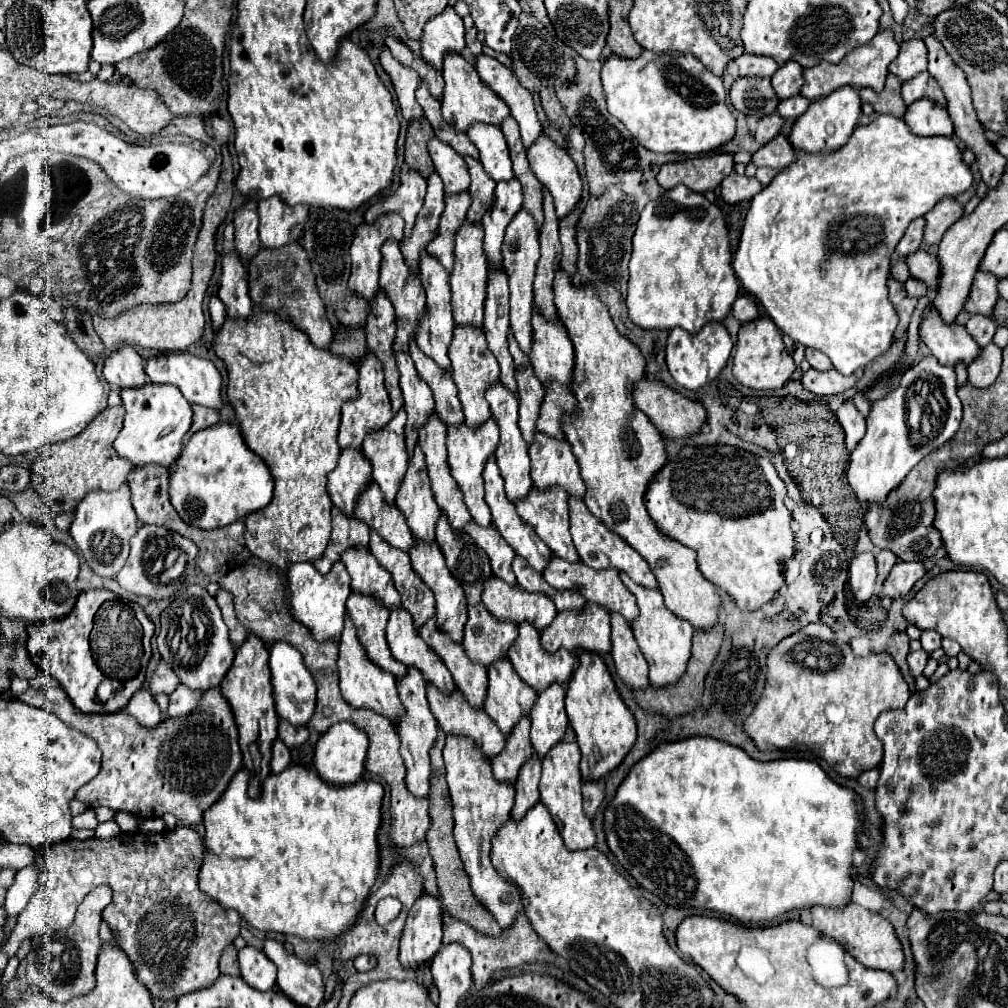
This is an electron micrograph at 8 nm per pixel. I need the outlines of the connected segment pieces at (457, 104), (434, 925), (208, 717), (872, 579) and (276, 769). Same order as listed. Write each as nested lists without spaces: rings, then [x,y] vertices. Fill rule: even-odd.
[[[446,55],[442,73],[446,83],[444,97],[442,97],[442,115],[444,115],[444,121],[456,131],[466,133],[474,123],[500,127],[500,123],[510,115],[506,103],[480,81],[476,69],[468,61],[464,61],[462,55]]]
[[[424,891],[408,919],[400,939],[400,963],[404,967],[420,967],[430,961],[442,945],[442,907],[440,899]]]
[[[58,685],[28,689],[18,699],[52,711],[58,719],[68,723],[68,727],[96,739],[102,751],[100,773],[76,791],[76,799],[90,809],[108,807],[112,811],[132,813],[138,819],[158,819],[172,813],[182,823],[200,825],[204,811],[222,797],[242,767],[234,715],[218,687],[206,691],[200,711],[196,709],[186,717],[164,719],[156,727],[140,727],[126,711],[82,713],[68,701]]]
[[[860,553],[850,565],[848,585],[854,591],[858,601],[866,601],[874,593],[876,583],[876,559],[874,553]]]
[[[276,739],[274,745],[272,745],[272,761],[270,761],[272,773],[278,775],[278,773],[282,773],[288,765],[290,765],[290,751],[288,751],[288,747],[286,747],[280,739]]]

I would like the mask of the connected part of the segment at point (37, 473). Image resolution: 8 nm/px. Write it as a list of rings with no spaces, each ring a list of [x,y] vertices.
[[[112,407],[102,411],[80,435],[70,441],[50,445],[32,465],[32,487],[38,497],[52,505],[56,503],[58,511],[74,511],[80,499],[88,495],[88,491],[116,491],[122,483],[126,483],[132,465],[120,459],[112,447],[120,427],[124,423],[124,407]]]

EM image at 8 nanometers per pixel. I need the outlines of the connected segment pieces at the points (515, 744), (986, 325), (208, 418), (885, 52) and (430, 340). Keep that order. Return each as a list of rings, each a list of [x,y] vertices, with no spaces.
[[[530,717],[520,719],[520,723],[510,733],[504,751],[492,759],[492,771],[496,775],[496,781],[514,785],[516,775],[520,775],[520,767],[532,759],[534,749],[530,745]]]
[[[972,315],[970,321],[966,323],[966,329],[968,333],[974,337],[974,341],[984,347],[992,341],[994,333],[996,333],[996,323],[992,317],[986,317],[986,315]]]
[[[192,405],[192,411],[194,411],[194,417],[192,417],[192,427],[190,427],[188,435],[218,423],[218,411],[212,411],[212,409],[202,407],[202,405]]]
[[[890,29],[878,31],[870,43],[850,51],[840,63],[836,63],[836,65],[818,63],[810,69],[804,69],[804,85],[802,85],[800,95],[814,101],[818,97],[824,97],[824,95],[836,91],[842,85],[852,85],[856,89],[872,87],[874,91],[880,91],[884,87],[884,81],[886,81],[886,75],[888,75],[888,65],[890,65],[892,59],[896,59],[896,55],[898,55],[898,43],[894,41],[894,33]]]
[[[422,253],[422,261],[420,261],[420,281],[424,285],[426,291],[426,315],[424,321],[416,333],[416,343],[420,347],[420,351],[424,355],[428,355],[430,359],[434,359],[434,363],[442,369],[442,371],[450,371],[450,359],[448,359],[448,347],[452,343],[452,335],[454,335],[454,323],[452,323],[452,303],[450,303],[450,283],[448,283],[450,275],[444,271],[444,267],[430,255]]]

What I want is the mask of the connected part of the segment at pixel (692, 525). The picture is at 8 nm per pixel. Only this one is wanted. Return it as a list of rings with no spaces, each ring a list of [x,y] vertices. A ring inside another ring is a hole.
[[[716,445],[716,447],[684,447],[674,461],[668,461],[660,473],[654,477],[652,485],[648,487],[648,493],[644,497],[644,503],[646,503],[646,509],[652,517],[652,521],[658,525],[658,529],[662,533],[668,533],[670,539],[676,539],[678,543],[694,549],[698,553],[698,567],[702,571],[702,575],[714,583],[716,587],[720,587],[724,593],[728,593],[736,605],[742,609],[742,611],[756,611],[756,607],[762,607],[764,603],[770,603],[778,593],[780,589],[784,587],[784,561],[792,559],[794,557],[794,533],[790,529],[790,523],[792,523],[792,517],[790,517],[790,511],[784,503],[784,497],[786,497],[786,487],[784,487],[784,481],[778,477],[774,465],[770,463],[768,457],[758,457],[758,455],[752,455],[744,449],[736,449],[736,447],[728,447],[728,445]]]

